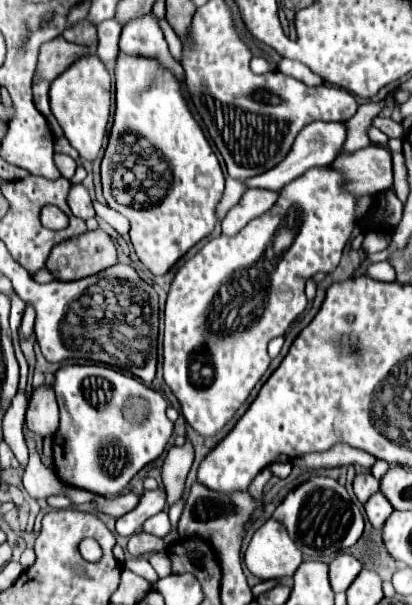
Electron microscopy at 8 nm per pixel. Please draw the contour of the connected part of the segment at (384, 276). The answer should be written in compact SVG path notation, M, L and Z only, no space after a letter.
M376 262L368 266L368 276L372 280L380 280L380 282L394 282L396 280L396 272L388 262Z

